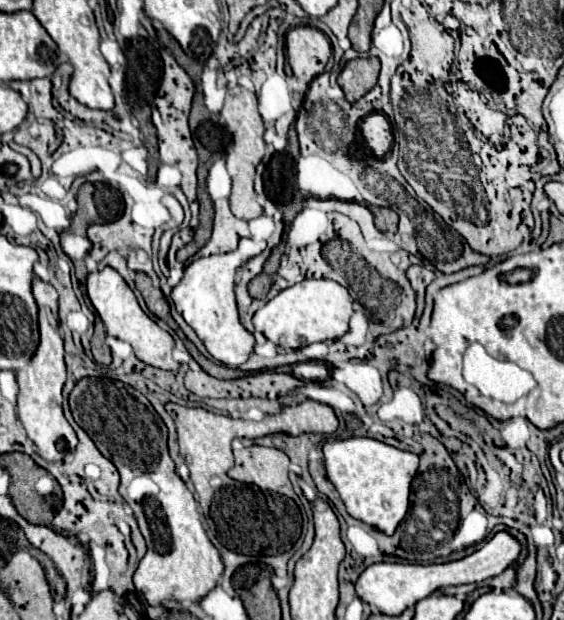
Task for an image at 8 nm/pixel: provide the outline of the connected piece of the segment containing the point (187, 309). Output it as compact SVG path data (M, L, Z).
M241 238L237 250L233 250L233 252L193 260L185 268L183 280L171 292L171 300L173 300L175 308L177 308L177 312L197 332L197 336L205 344L207 352L215 360L219 360L221 364L225 364L229 368L237 368L243 362L247 362L247 358L249 358L249 354L253 352L253 346L255 346L253 334L247 332L243 328L243 324L239 322L235 294L233 294L235 270L239 266L243 266L249 258L261 254L265 250L265 246L267 246L265 240L255 242L251 238Z

